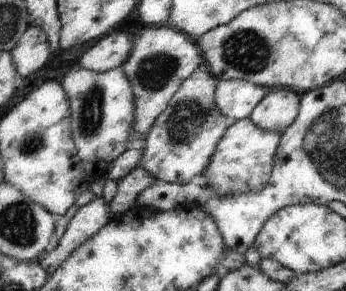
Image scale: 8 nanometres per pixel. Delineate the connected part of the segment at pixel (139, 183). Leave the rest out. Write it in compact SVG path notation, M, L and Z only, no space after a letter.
M136 167L131 170L118 184L118 192L114 200L109 204L113 216L121 216L128 209L136 205L135 197L142 193L147 187L158 184L158 181L151 173L144 168Z

